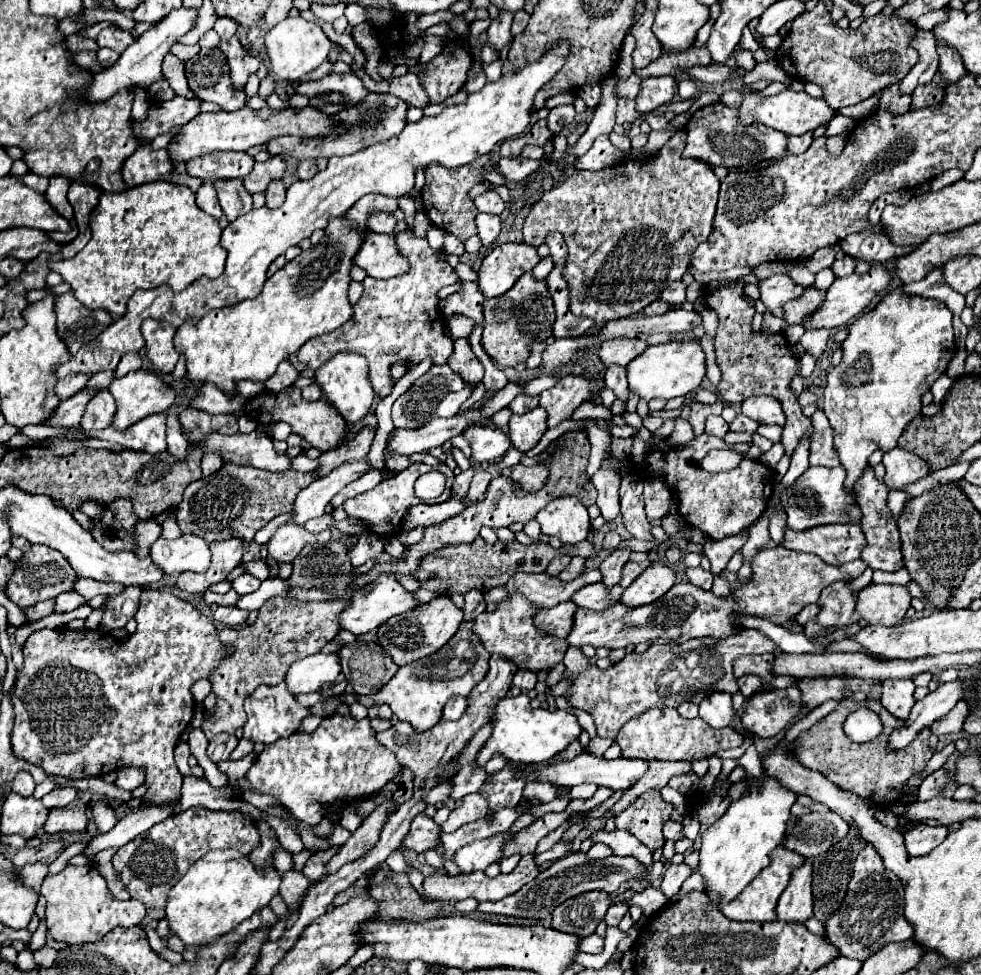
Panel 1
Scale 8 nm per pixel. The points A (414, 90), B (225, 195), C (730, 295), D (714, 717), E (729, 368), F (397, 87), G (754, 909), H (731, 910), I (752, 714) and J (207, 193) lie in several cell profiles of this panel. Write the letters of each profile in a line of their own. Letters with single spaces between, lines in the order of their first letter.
A F
B
C E
D
G H
I
J

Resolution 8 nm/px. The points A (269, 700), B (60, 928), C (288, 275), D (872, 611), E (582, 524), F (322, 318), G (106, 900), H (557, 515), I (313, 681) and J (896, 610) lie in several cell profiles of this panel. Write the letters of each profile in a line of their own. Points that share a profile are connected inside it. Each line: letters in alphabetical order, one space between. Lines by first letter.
A
B G
C F
D J
E H
I

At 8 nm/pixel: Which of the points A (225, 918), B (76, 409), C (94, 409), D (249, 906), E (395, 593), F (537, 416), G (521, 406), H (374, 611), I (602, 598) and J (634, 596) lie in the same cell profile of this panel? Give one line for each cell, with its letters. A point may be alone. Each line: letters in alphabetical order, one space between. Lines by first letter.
A D
B
C
E H
F
G
I
J

